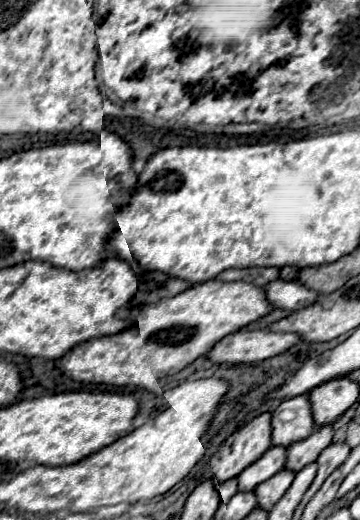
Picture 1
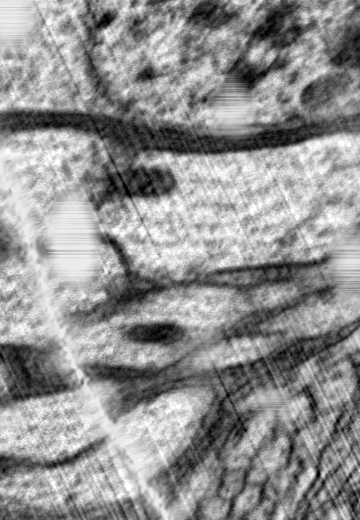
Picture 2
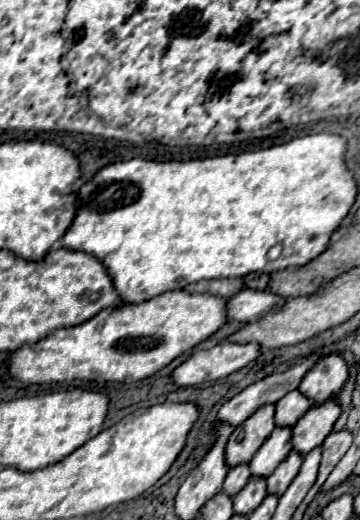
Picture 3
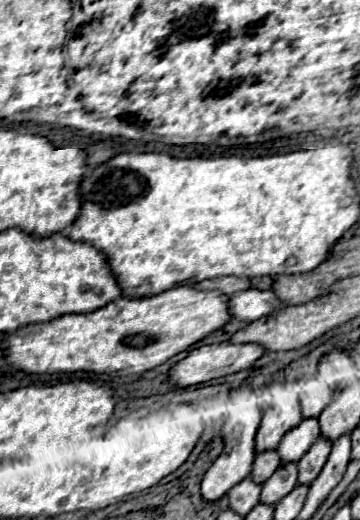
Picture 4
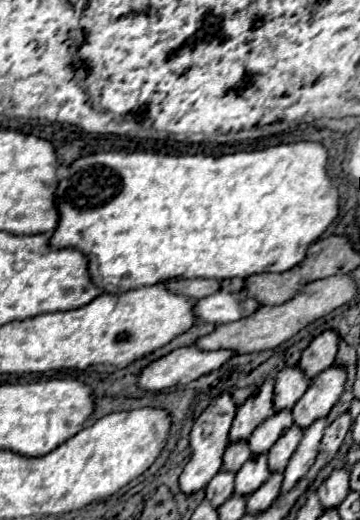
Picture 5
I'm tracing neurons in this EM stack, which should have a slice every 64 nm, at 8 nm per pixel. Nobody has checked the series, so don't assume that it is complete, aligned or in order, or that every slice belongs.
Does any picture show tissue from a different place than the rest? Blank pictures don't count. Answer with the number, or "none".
none

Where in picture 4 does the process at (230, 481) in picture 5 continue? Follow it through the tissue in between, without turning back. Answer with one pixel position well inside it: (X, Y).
(244, 497)

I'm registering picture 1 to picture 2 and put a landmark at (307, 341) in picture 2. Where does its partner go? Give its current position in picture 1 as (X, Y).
(305, 345)

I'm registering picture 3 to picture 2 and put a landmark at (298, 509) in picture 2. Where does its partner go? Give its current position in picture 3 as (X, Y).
(299, 514)

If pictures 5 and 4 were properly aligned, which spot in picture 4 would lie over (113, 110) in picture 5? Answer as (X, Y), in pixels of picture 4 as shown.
(100, 113)

